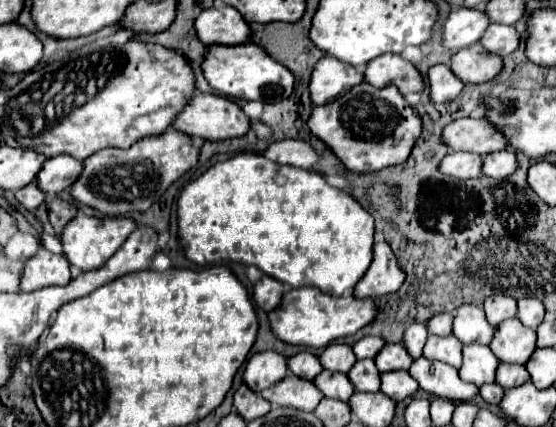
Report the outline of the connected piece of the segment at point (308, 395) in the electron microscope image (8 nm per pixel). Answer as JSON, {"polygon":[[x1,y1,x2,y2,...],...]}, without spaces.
{"polygon":[[288,373,282,381,264,389,262,397,276,405,314,411,324,395,316,389,316,385,312,385,312,381,304,381,302,377]]}

